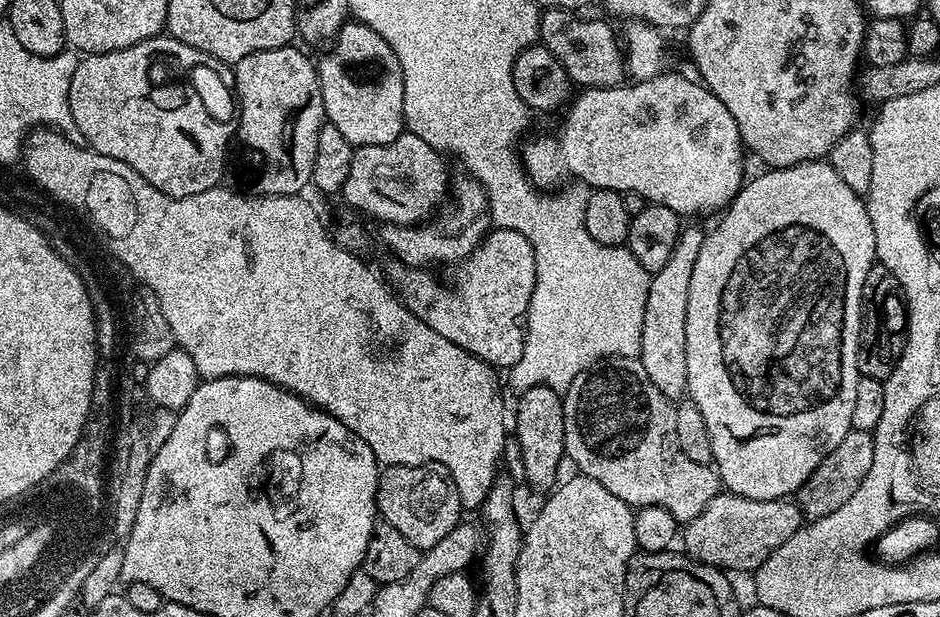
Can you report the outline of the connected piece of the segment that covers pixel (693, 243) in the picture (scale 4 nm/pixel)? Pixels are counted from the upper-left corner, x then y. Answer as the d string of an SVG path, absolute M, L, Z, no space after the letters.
M681 227L680 237L662 270L651 273L646 294L646 314L642 314L642 342L639 360L650 374L650 382L662 390L670 401L685 399L688 390L686 378L686 302L690 298L690 274L694 274L694 261L702 250L705 229Z

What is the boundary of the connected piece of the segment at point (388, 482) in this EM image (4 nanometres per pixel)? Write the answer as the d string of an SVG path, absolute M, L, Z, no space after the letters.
M419 464L418 466L387 465L380 473L376 487L376 510L379 519L390 522L398 534L403 534L421 550L434 546L456 524L461 523L462 509L458 490L448 479L447 472L436 466Z

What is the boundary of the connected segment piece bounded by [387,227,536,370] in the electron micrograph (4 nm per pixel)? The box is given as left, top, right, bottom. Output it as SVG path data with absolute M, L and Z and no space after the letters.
M493 227L469 256L465 256L455 265L454 271L456 284L448 284L443 288L428 273L431 271L420 266L392 262L388 268L387 279L398 289L400 299L411 308L419 320L430 326L430 330L438 330L442 338L450 338L454 346L462 346L462 350L474 354L479 360L485 360L497 370L511 370L518 358L522 358L524 349L524 329L528 318L530 294L536 281L534 246L530 246L526 234L518 234L518 230Z

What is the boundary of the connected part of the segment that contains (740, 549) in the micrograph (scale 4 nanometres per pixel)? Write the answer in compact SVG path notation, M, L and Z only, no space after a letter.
M722 490L710 500L698 518L683 525L683 551L701 564L709 564L729 573L752 574L762 566L762 562L766 562L766 558L770 558L770 554L774 554L774 550L778 550L778 546L790 542L801 526L799 503L791 499L755 500Z

